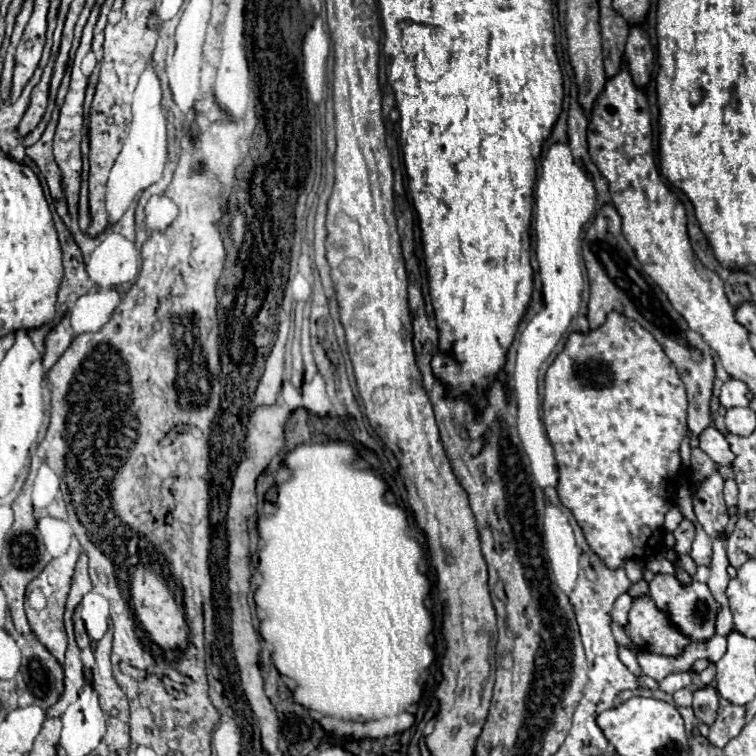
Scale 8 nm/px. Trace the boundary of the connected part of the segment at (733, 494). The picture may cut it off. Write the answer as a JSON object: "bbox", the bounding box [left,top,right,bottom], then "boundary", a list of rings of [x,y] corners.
{"bbox":[725,479,737,507],"boundary":[[[735,479],[725,481],[725,503],[727,503],[727,507],[737,505],[737,483],[735,483]]]}

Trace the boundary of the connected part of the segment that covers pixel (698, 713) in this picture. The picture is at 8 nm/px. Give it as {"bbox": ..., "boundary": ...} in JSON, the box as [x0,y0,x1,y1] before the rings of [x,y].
{"bbox":[693,685,719,725],"boundary":[[[705,685],[697,691],[693,691],[693,711],[699,723],[711,725],[717,719],[717,711],[719,711],[719,695],[717,689],[711,685]]]}

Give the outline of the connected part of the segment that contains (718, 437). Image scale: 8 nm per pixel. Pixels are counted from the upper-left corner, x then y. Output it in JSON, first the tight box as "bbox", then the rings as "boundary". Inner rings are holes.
{"bbox":[699,425,735,465],"boundary":[[[711,425],[699,435],[699,447],[717,463],[717,465],[731,465],[735,455],[729,449],[729,443],[725,437]]]}

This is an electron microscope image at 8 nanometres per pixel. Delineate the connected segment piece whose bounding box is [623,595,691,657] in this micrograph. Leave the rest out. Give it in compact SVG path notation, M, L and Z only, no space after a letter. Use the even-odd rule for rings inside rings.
M649 595L633 599L629 621L623 629L639 651L651 651L657 655L675 657L691 643L687 635L681 635L681 631L669 623L669 615L665 615Z

